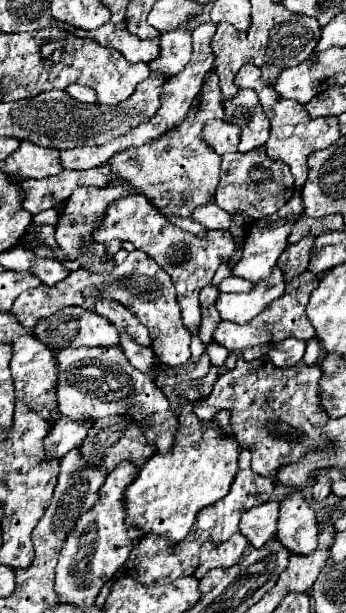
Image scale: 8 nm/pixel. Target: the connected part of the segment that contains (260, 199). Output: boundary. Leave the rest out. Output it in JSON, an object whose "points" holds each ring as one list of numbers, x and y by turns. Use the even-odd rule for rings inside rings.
{"points":[[259,146,257,150,251,150,251,152,245,152,245,154,231,152,231,154,223,156,221,178,219,178,219,186,217,186,217,192,215,192,215,202,227,212,243,210,249,218,259,220,259,218,267,218,269,214,275,214,291,198,293,190,295,190,295,186,293,186,293,174,291,174,289,166,285,166,283,162,271,160,265,154,265,146],[255,164,269,168,273,172,273,178,269,182,265,182,265,184,253,184,247,178,247,172]]}

